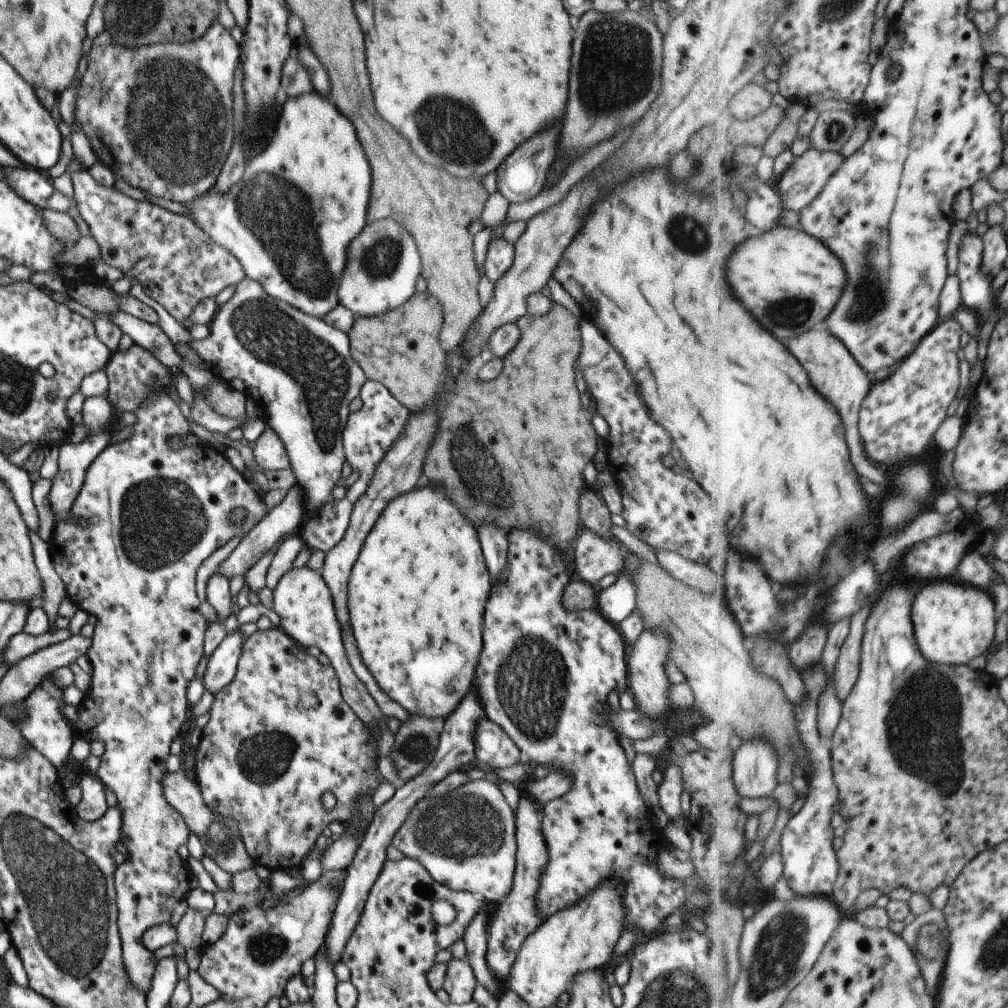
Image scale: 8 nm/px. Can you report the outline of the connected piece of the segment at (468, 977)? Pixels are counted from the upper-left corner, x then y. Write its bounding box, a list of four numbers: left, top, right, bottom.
[444,958,477,1005]

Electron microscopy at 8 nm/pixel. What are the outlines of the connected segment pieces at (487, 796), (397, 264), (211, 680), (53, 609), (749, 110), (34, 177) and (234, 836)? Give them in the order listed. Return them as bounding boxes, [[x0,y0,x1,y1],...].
[[393,778,517,904],[338,219,421,317],[202,626,245,694],[28,529,68,632],[731,83,774,122],[4,164,73,212],[162,769,254,872]]

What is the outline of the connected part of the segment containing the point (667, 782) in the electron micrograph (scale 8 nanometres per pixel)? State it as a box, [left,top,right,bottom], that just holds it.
[658,764,684,820]

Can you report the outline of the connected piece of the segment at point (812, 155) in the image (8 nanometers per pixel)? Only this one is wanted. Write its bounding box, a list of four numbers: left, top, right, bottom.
[779,148,848,211]

